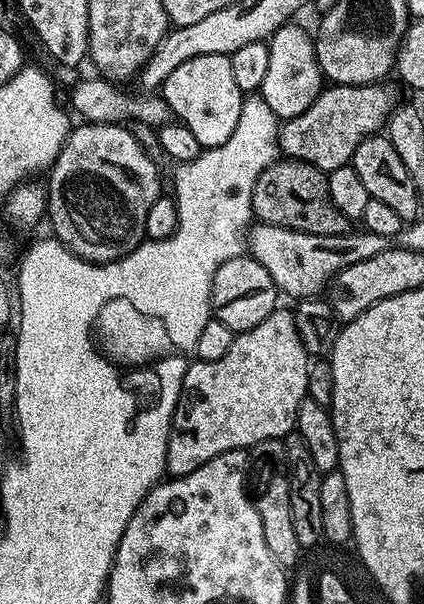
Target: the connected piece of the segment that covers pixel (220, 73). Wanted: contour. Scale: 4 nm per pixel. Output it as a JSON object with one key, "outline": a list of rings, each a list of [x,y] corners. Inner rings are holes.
{"outline":[[[203,55],[182,61],[162,84],[164,100],[170,105],[173,116],[198,137],[201,148],[220,147],[234,133],[242,113],[245,96],[234,81],[227,55]]]}

